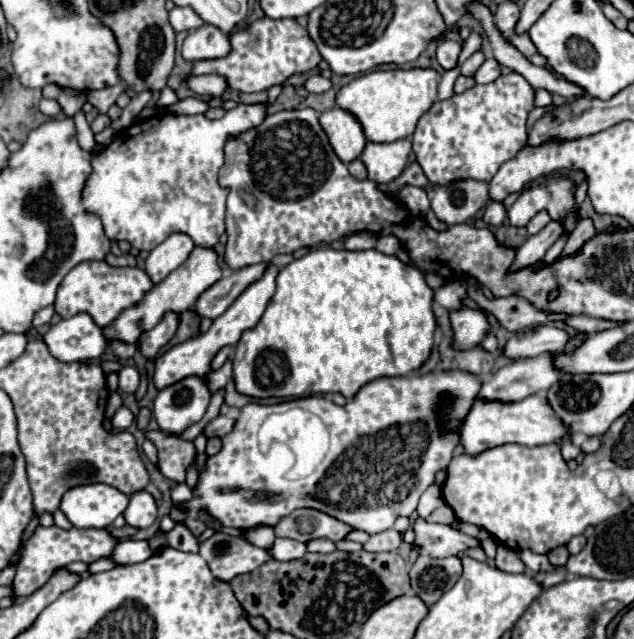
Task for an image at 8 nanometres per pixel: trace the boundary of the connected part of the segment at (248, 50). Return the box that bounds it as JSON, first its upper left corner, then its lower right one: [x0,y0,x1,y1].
[191,18,321,92]

